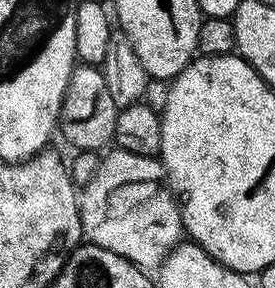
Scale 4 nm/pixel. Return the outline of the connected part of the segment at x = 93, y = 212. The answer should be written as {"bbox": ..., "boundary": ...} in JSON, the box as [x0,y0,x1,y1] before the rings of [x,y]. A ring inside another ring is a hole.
{"bbox":[78,147,184,271],"boundary":[[[117,147],[105,156],[98,162],[92,183],[80,189],[78,206],[85,240],[128,259],[143,271],[157,270],[184,237],[182,213],[166,183],[166,170],[158,157],[132,155],[132,151]]]}

